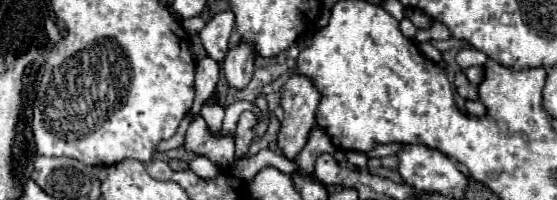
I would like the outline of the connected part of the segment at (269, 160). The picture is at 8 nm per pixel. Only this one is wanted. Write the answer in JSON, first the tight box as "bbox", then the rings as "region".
{"bbox":[232,150,298,182],"region":[[[262,150],[262,152],[258,152],[258,154],[254,154],[254,156],[246,156],[246,158],[242,158],[242,160],[236,160],[236,162],[232,164],[232,172],[234,172],[238,178],[250,182],[250,180],[254,178],[254,174],[260,172],[262,168],[266,168],[266,166],[274,166],[274,168],[278,168],[278,170],[284,172],[284,174],[294,174],[294,172],[298,170],[298,168],[296,168],[296,162],[284,158],[282,154],[276,154],[276,152],[272,152],[272,150]]]}

